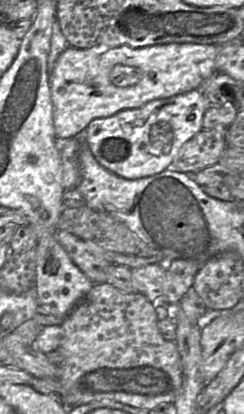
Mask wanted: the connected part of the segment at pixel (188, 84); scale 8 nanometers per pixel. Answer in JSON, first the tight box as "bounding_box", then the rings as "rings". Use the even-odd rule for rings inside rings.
{"bounding_box":[49,43,221,141],"rings":[[[170,43],[147,47],[67,47],[49,76],[57,139],[64,141],[83,135],[83,131],[94,119],[139,108],[154,99],[198,89],[205,79],[216,72],[216,58],[221,46]]]}

